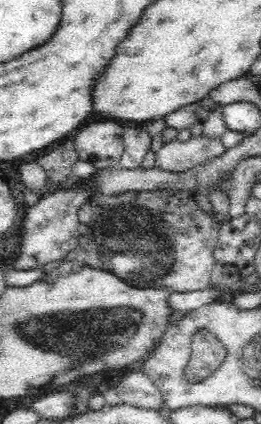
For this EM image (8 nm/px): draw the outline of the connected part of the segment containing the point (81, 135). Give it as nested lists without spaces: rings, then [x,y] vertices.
[[[115,122],[83,126],[74,136],[79,160],[91,163],[98,170],[118,166],[124,152],[124,129]]]

